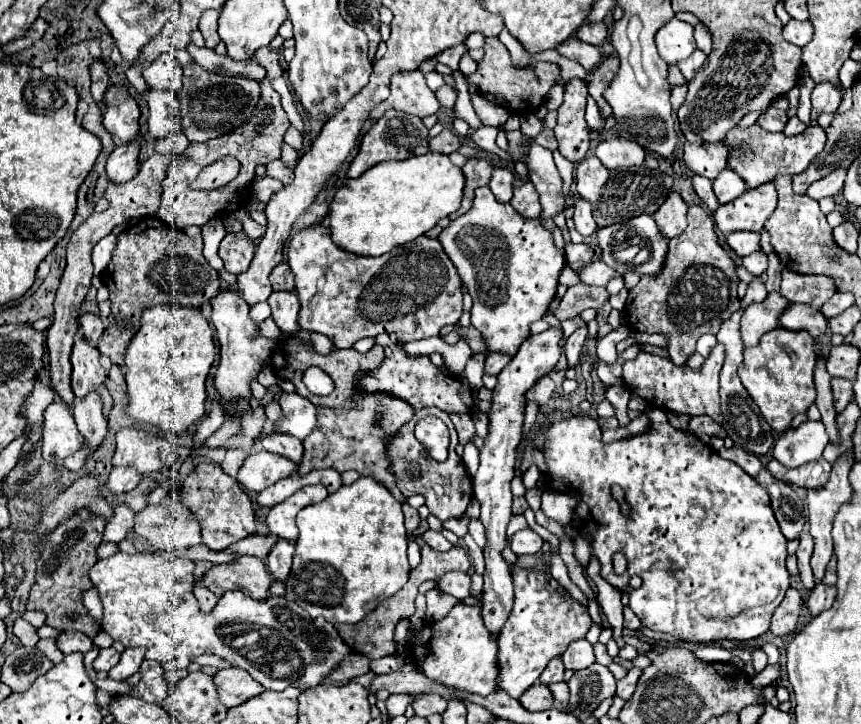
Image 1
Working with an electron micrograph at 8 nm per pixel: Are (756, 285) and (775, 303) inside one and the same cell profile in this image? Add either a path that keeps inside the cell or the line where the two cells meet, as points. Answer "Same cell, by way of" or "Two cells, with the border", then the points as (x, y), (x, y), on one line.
Two cells, with the border (743, 310), (745, 310), (748, 307), (748, 304), (764, 301), (767, 298), (768, 292)

